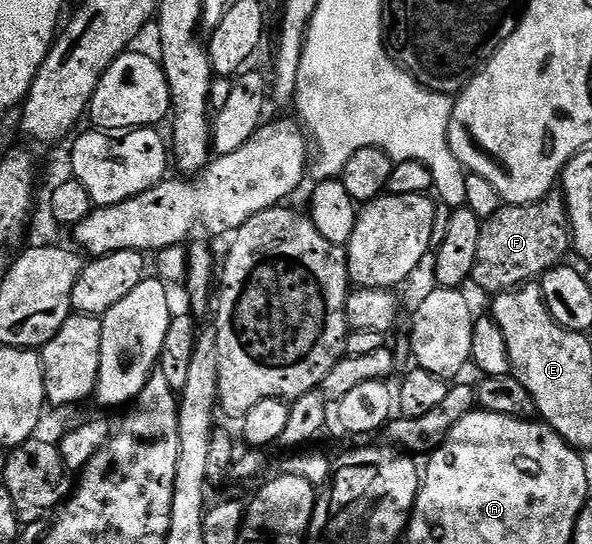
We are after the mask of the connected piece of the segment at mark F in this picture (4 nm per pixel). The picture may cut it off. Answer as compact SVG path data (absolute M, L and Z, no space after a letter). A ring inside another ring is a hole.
M552 191L540 201L528 205L504 204L500 209L481 224L481 239L477 239L477 263L473 263L471 281L488 295L507 293L542 278L544 273L554 269L564 260L563 257L572 248L573 242L567 223L567 203L559 191Z

